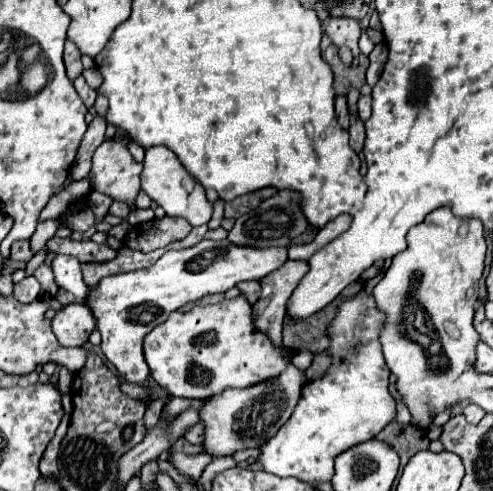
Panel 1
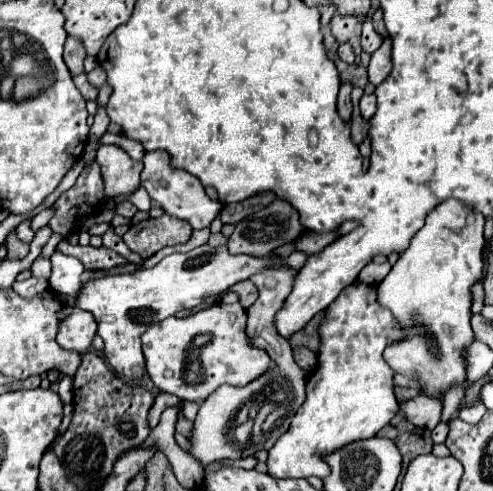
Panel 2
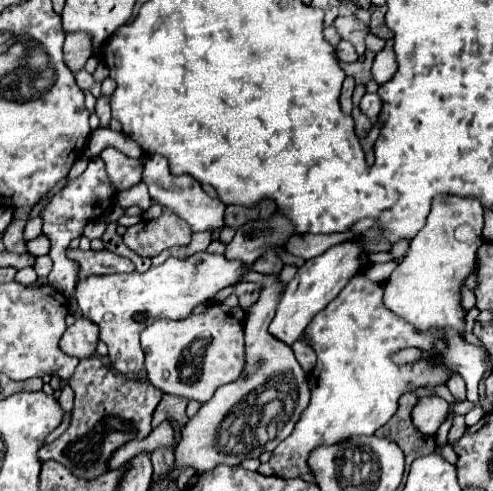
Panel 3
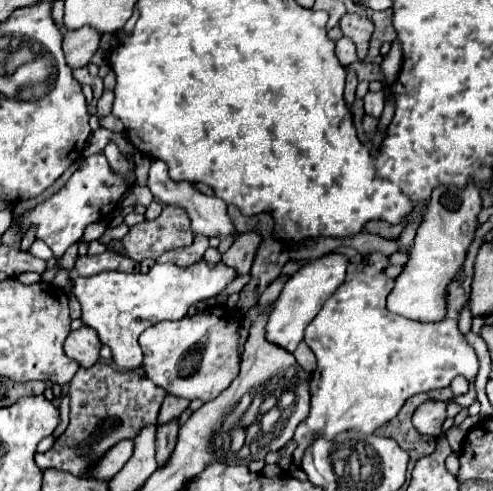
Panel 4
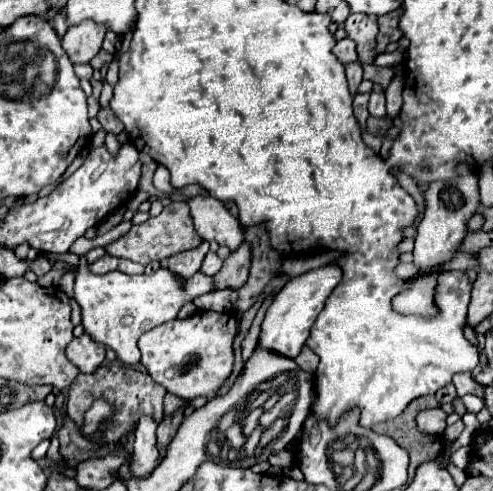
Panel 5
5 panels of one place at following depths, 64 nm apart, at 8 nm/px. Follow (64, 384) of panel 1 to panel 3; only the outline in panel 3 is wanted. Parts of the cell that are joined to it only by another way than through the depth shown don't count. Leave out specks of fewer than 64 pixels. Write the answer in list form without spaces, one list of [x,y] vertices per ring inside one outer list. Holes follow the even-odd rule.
[[[68,384],[65,387],[67,388],[61,389],[61,396],[58,401],[65,413],[71,413],[74,404],[74,392],[71,388],[69,388],[70,386]]]

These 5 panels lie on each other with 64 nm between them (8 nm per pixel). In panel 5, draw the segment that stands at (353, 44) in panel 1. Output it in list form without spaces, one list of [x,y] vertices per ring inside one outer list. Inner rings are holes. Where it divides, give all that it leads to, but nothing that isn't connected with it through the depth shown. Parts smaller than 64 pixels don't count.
[[[350,14],[344,22],[348,38],[356,42],[358,60],[362,64],[372,64],[378,56],[376,52],[376,34],[378,34],[378,22],[374,16],[366,14]]]

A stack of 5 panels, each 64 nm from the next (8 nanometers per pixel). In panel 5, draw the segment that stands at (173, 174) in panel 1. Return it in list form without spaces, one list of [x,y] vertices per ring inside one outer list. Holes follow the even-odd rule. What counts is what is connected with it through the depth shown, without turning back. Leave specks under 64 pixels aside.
[[[158,166],[156,174],[154,174],[154,186],[162,192],[172,192],[172,184],[170,184],[170,172],[164,170],[164,166]],[[196,196],[188,200],[188,204],[194,226],[204,240],[216,240],[220,246],[228,246],[230,252],[244,242],[244,230],[240,228],[238,218],[234,218],[220,200],[212,196]]]

